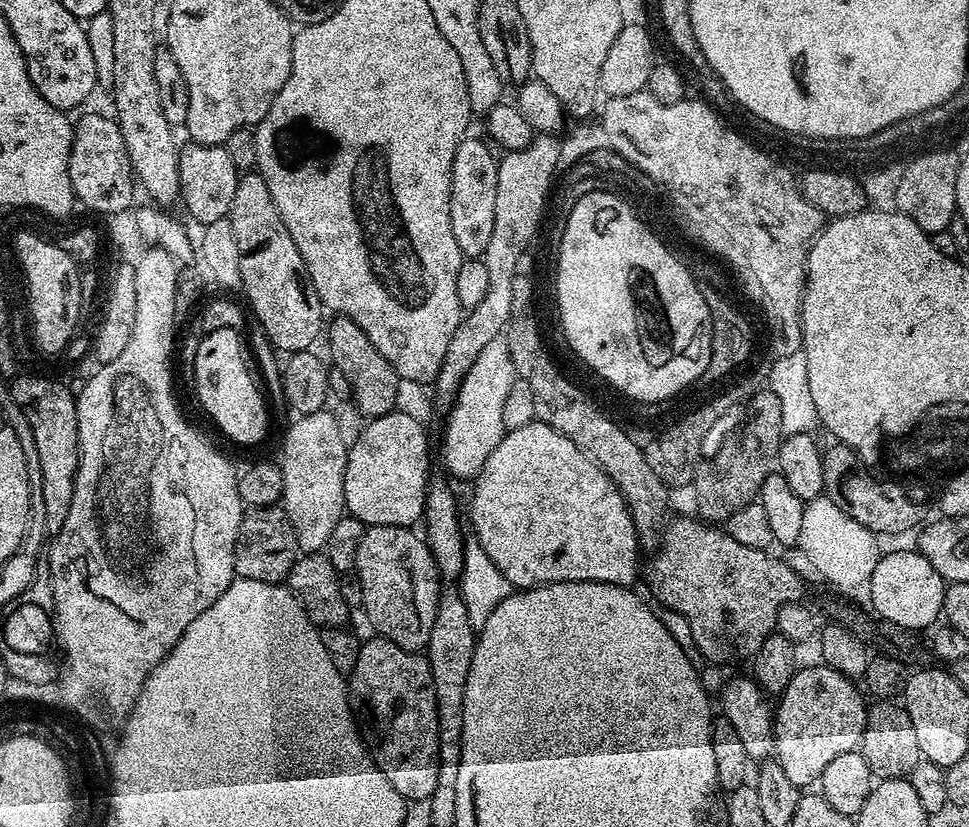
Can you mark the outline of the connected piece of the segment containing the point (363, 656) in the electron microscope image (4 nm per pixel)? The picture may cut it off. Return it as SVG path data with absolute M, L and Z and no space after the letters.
M370 635L358 650L358 662L347 677L348 702L352 705L352 715L356 718L356 727L364 738L372 761L386 774L386 782L402 794L405 801L422 800L428 802L434 794L439 770L439 728L438 706L435 704L434 679L431 678L430 662L427 655L411 652L396 646L384 636Z

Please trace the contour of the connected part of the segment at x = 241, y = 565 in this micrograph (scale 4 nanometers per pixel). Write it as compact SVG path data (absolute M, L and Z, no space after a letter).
M283 507L248 508L245 511L234 550L234 566L239 579L284 584L297 558L294 526L290 526Z

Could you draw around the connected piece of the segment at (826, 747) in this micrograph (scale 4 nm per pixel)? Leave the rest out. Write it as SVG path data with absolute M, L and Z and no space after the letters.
M823 662L812 664L809 668L801 667L793 674L793 678L784 692L778 696L780 705L774 708L774 759L780 763L786 778L794 782L801 790L817 783L820 775L838 758L838 754L855 752L860 747L860 740L864 737L866 722L868 721L869 705L864 704L865 693L855 688L849 677L843 676L838 670L828 667Z

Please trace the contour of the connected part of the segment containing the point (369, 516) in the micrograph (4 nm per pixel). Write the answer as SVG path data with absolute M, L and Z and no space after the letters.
M388 412L367 421L360 437L351 441L346 462L344 507L365 526L412 528L421 523L430 483L428 432L423 423L409 414Z

